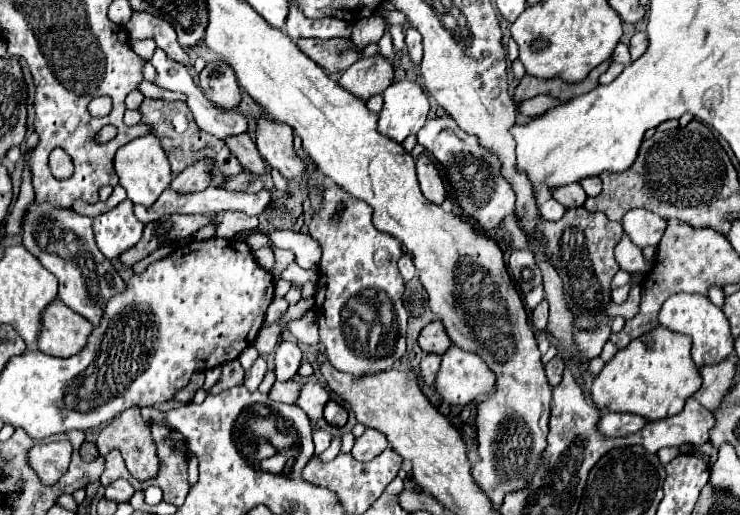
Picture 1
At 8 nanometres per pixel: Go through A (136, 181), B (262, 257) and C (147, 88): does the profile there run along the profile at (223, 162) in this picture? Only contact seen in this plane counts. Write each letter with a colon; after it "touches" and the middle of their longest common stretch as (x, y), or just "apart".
A: touches (164, 152)
B: apart
C: touches (165, 99)

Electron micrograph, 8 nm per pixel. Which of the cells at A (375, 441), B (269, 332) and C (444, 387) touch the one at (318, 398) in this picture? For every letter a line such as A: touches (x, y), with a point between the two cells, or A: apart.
A: apart
B: apart
C: apart

